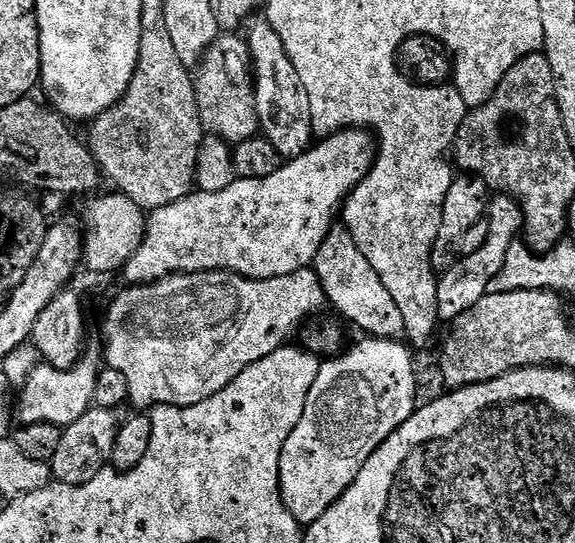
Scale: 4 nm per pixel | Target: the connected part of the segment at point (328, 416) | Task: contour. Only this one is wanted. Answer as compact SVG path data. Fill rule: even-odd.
M366 337L363 340L351 351L349 348L345 353L327 358L322 363L320 373L308 393L304 413L296 429L292 429L288 441L284 441L284 449L280 453L282 500L299 525L315 523L349 489L360 469L364 469L368 457L372 457L383 441L414 415L419 402L418 379L414 376L414 363L410 360L411 348L398 339Z

